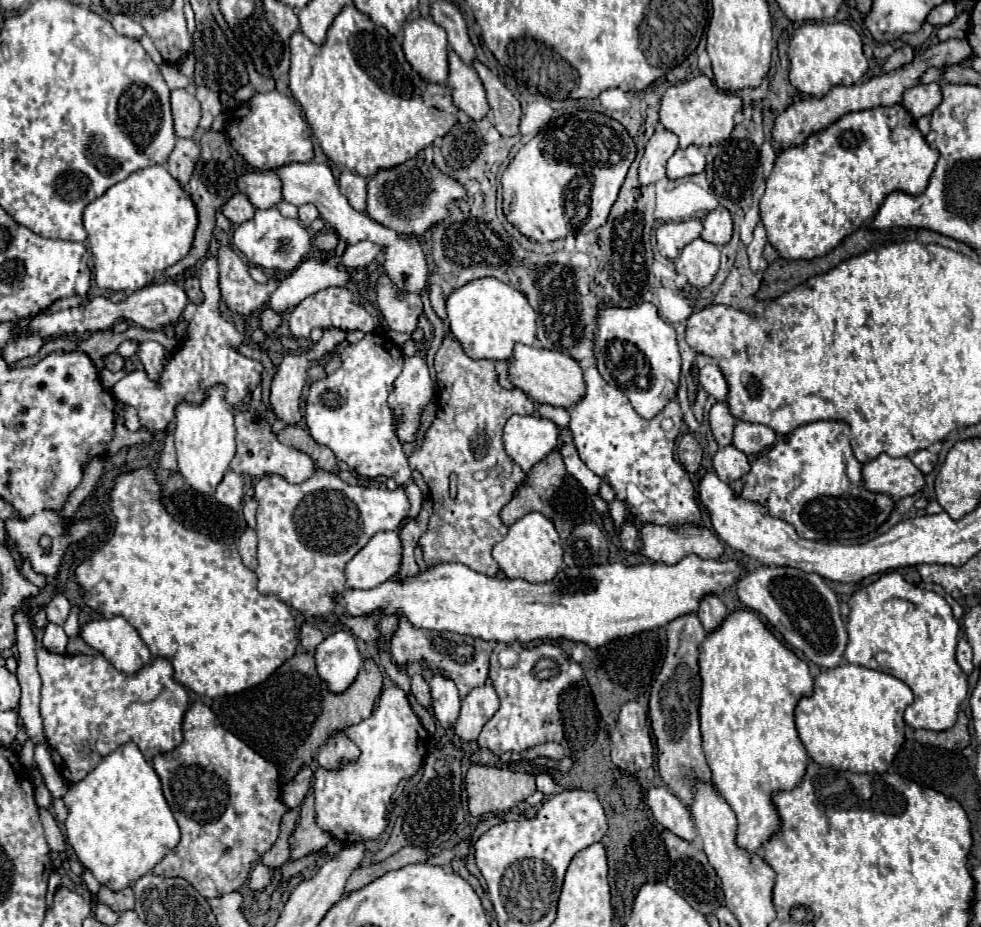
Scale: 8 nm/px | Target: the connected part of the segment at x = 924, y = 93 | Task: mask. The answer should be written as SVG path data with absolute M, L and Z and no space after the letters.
M937 82L917 84L903 94L901 104L911 112L915 120L919 120L921 116L931 114L941 104L941 86Z

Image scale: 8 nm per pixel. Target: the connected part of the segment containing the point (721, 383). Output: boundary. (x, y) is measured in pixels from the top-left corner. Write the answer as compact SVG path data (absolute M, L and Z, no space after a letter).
M705 364L699 370L699 382L701 382L703 390L709 396L713 396L717 402L725 402L727 400L729 386L727 386L727 380L725 380L723 372L715 364Z

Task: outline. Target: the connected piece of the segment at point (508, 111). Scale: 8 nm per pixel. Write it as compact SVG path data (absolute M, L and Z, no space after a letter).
M475 60L473 66L487 90L487 102L491 106L489 118L493 126L499 130L501 136L515 136L519 134L519 118L521 118L521 106L519 100L511 94L511 90L481 62Z

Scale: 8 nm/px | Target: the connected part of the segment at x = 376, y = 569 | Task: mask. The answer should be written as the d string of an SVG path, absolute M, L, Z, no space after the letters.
M397 532L375 534L347 564L347 588L369 590L393 578L401 564L401 552Z

